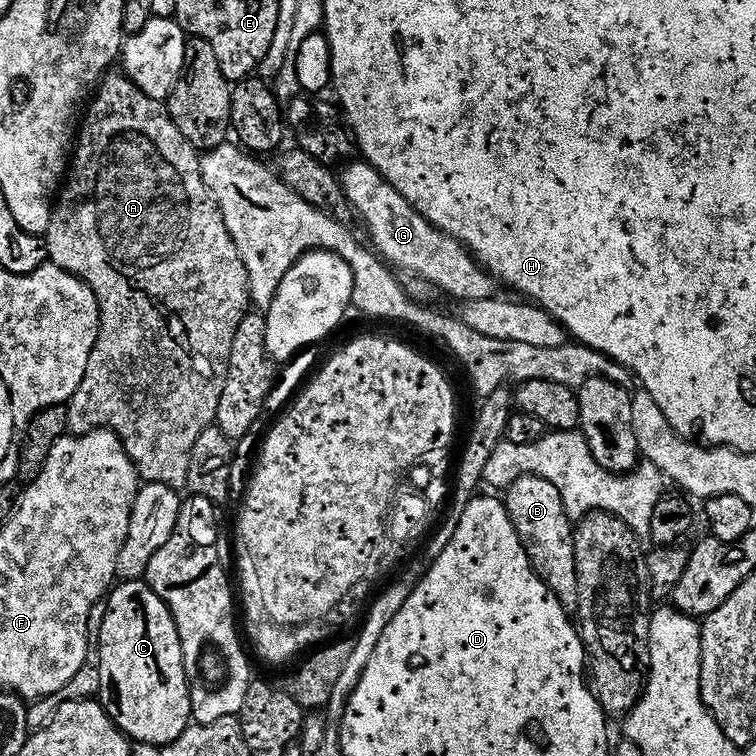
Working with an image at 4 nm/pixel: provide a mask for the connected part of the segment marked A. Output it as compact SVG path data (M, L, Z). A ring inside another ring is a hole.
M109 71L95 89L82 117L74 151L70 156L70 167L54 201L50 226L46 233L47 259L76 276L83 284L88 284L100 307L100 333L90 354L90 362L86 366L86 378L82 378L82 386L78 386L78 390L66 405L68 432L74 436L85 436L98 428L107 428L109 432L120 437L124 444L124 453L136 463L141 481L165 484L177 490L183 489L188 483L190 454L194 450L194 442L198 442L202 430L211 428L216 423L218 402L222 402L222 390L228 381L234 334L238 334L238 326L242 326L242 318L248 315L252 304L242 254L238 254L238 246L226 226L222 210L212 191L206 186L200 161L197 148L189 140L182 138L182 130L174 126L167 107L161 101L138 90L138 86L123 71Z

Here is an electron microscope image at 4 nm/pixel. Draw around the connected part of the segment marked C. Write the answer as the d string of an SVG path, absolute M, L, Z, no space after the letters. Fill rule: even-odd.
M144 580L117 583L107 601L106 618L98 641L99 703L129 741L137 745L172 744L182 738L193 719L192 690L171 610Z

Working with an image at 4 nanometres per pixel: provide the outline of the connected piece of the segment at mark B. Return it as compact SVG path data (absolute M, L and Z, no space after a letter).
M523 476L518 478L506 490L503 497L504 507L508 509L508 517L512 520L518 538L523 538L532 553L531 562L536 563L534 571L558 598L560 605L570 614L580 606L578 598L578 570L574 554L574 521L566 514L566 506L562 502L562 494L558 494L558 486L546 482L546 478Z

